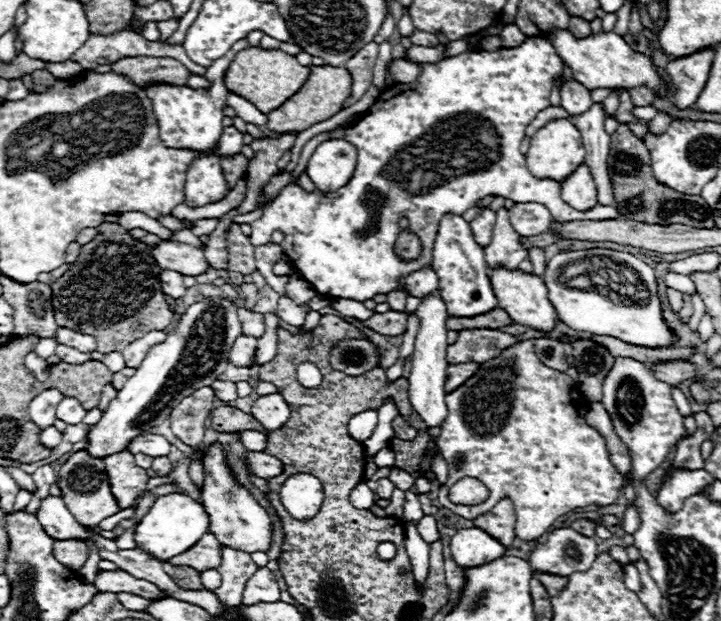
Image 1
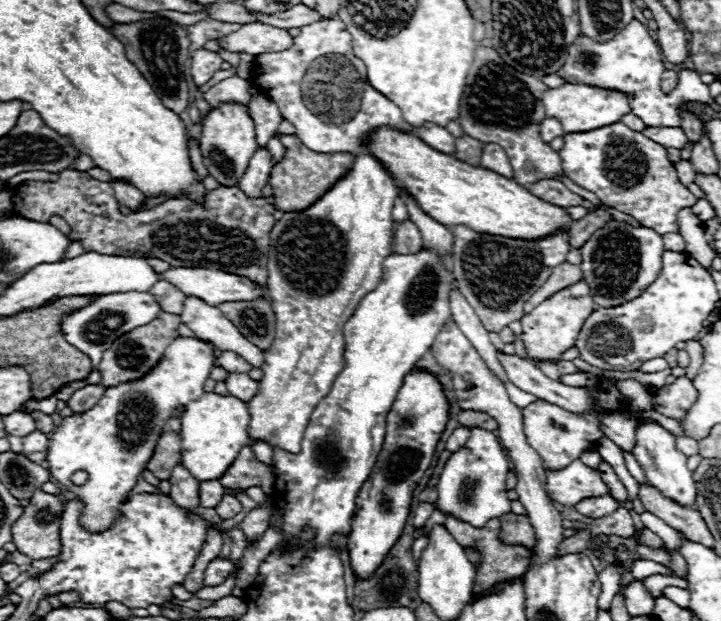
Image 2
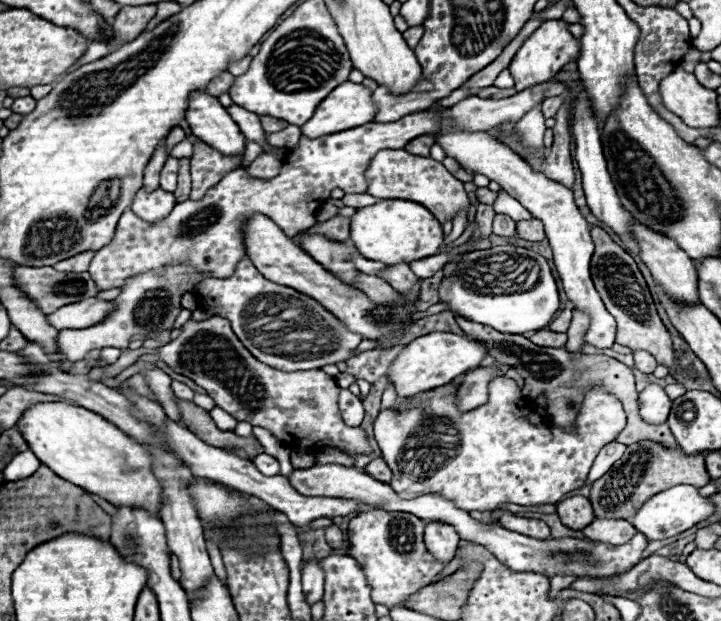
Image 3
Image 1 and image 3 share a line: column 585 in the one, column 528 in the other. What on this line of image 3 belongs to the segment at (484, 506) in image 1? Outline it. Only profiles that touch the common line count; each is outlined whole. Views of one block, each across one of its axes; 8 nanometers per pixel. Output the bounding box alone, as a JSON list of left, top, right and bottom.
[374,376,626,512]

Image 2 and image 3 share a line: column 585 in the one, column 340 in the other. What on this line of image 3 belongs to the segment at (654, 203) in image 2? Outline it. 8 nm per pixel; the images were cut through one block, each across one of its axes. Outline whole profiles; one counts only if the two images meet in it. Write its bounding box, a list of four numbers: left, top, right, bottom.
[88,112,450,292]

